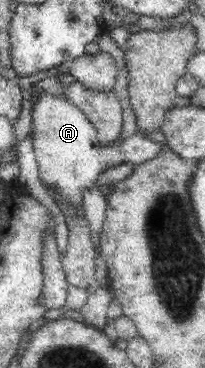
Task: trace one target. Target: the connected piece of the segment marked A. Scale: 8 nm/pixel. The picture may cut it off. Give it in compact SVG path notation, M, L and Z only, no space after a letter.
M38 94L31 115L29 135L41 182L61 194L69 204L82 205L82 190L92 188L104 168L97 128L64 94Z

